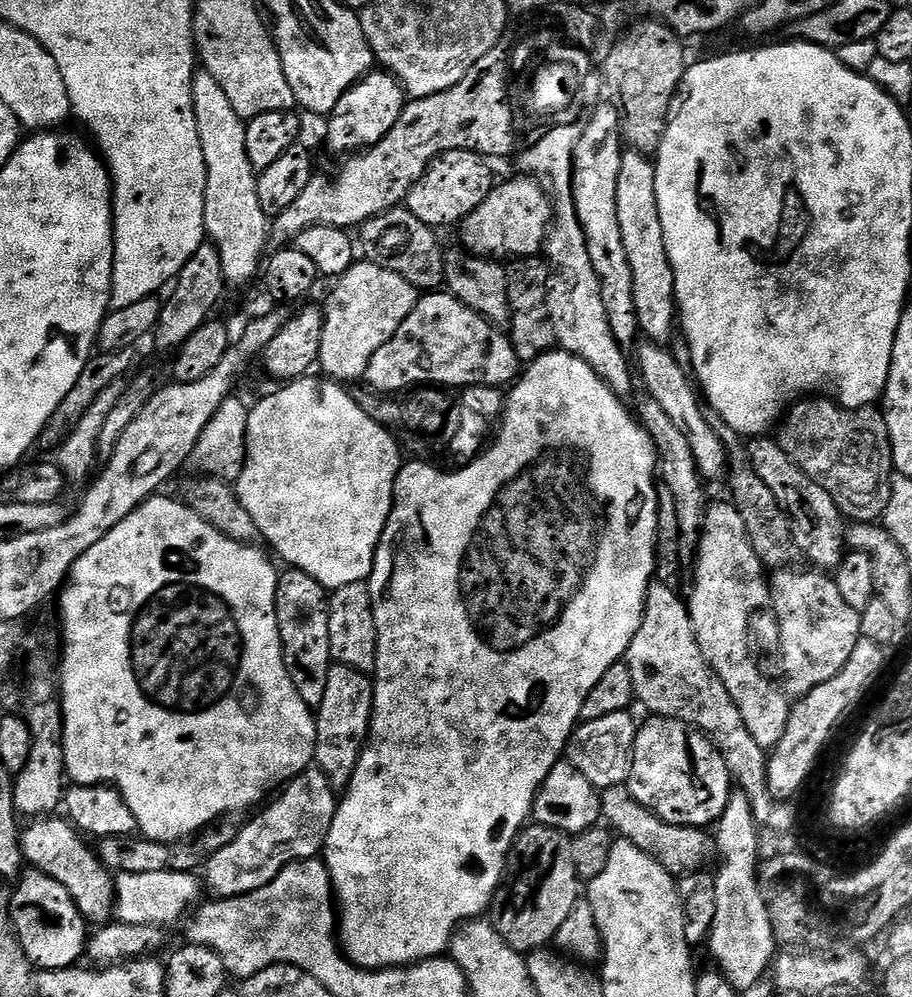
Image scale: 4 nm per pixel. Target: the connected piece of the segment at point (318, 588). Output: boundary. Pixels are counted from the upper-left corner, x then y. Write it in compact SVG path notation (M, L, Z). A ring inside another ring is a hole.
M295 570L284 571L279 573L276 582L276 625L278 638L284 645L286 674L294 690L298 690L298 698L302 698L308 708L315 710L320 707L326 694L326 674L334 663L330 654L330 592L314 578L310 578L310 574Z

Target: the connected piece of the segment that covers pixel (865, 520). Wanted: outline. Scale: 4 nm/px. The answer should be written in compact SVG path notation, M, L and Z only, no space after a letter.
M805 398L793 404L788 409L783 419L779 421L778 431L775 433L774 439L777 444L782 446L782 450L786 450L790 462L798 465L811 480L818 482L818 486L822 486L822 490L826 490L826 494L830 494L830 498L834 498L834 502L838 506L841 516L847 518L849 521L859 522L861 524L870 524L879 521L883 517L884 510L888 505L890 494L892 493L894 469L892 467L892 444L888 441L888 427L884 421L883 411L879 407L842 408L835 400L829 400L827 398Z

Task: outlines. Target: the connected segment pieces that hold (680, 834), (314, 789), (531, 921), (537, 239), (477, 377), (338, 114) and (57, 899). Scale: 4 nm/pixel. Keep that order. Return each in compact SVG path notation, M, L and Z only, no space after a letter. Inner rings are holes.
M623 784L610 786L600 792L600 814L603 823L619 839L634 842L638 850L649 852L671 876L679 878L699 873L707 869L708 863L711 860L713 863L717 855L716 841L705 829L674 826L658 818L650 810L646 810L646 806L633 800L630 790Z
M309 766L305 772L298 773L293 780L283 785L278 795L280 797L269 808L261 807L255 813L257 816L245 828L243 825L229 844L222 846L218 854L208 859L202 880L215 899L225 900L250 894L266 886L266 882L278 878L286 866L299 860L317 859L323 853L338 803L328 779L319 768Z
M532 822L516 835L512 844L504 878L492 896L490 923L515 952L539 952L555 941L562 922L570 918L570 910L581 900L582 881L576 873L568 833Z
M531 178L497 183L490 195L459 225L460 240L471 255L485 258L540 256L554 205L543 184Z
M447 290L429 291L421 295L394 338L370 358L364 380L376 394L403 394L417 386L503 389L521 375L522 362L511 339L500 332L503 331L497 325L458 302Z
M373 70L362 77L358 83L334 106L334 110L327 117L328 123L328 148L332 152L344 152L343 154L356 154L361 150L372 148L398 122L398 118L404 112L406 93L400 81L387 70Z
M34 867L21 875L12 893L12 925L22 950L26 950L26 958L37 969L53 972L71 968L79 965L85 955L90 928L74 898L70 898L70 890Z

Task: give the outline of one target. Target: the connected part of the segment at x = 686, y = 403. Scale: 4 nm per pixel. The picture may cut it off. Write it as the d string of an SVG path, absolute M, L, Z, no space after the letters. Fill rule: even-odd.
M651 342L642 344L635 349L637 352L636 356L634 352L634 364L638 369L639 379L640 376L644 379L643 391L652 396L654 402L658 402L658 406L662 406L662 410L666 412L670 422L674 422L674 426L678 426L678 430L682 430L682 434L686 434L686 442L690 442L690 450L694 452L694 462L701 477L708 482L718 479L720 471L722 471L721 476L725 471L724 448L719 438L716 437L715 430L708 425L700 410L701 401L698 399L697 389L690 379L689 373L680 369L678 362L667 347ZM696 396L698 401L696 401Z

